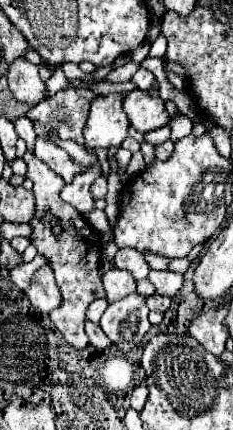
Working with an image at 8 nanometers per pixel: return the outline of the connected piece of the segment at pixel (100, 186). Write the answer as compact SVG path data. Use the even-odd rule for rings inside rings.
M101 175L99 179L93 181L93 185L91 185L91 193L93 193L95 199L103 199L103 197L107 195L107 177L105 177L105 175Z

